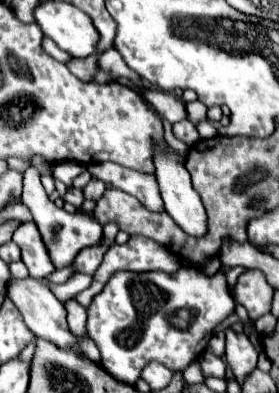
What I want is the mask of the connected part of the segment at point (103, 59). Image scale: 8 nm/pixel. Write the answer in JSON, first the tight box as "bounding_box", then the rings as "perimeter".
{"bounding_box":[99,47,144,89],"perimeter":[[[114,47],[104,51],[99,59],[100,67],[105,70],[111,77],[111,80],[118,81],[119,78],[125,77],[131,79],[140,89],[144,89],[142,79],[136,72],[126,65],[122,56]]]}

